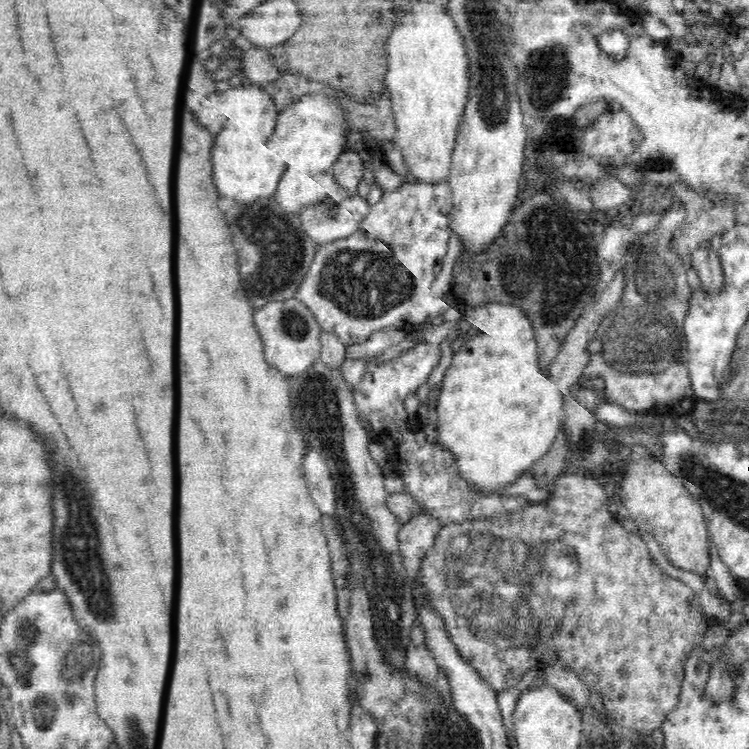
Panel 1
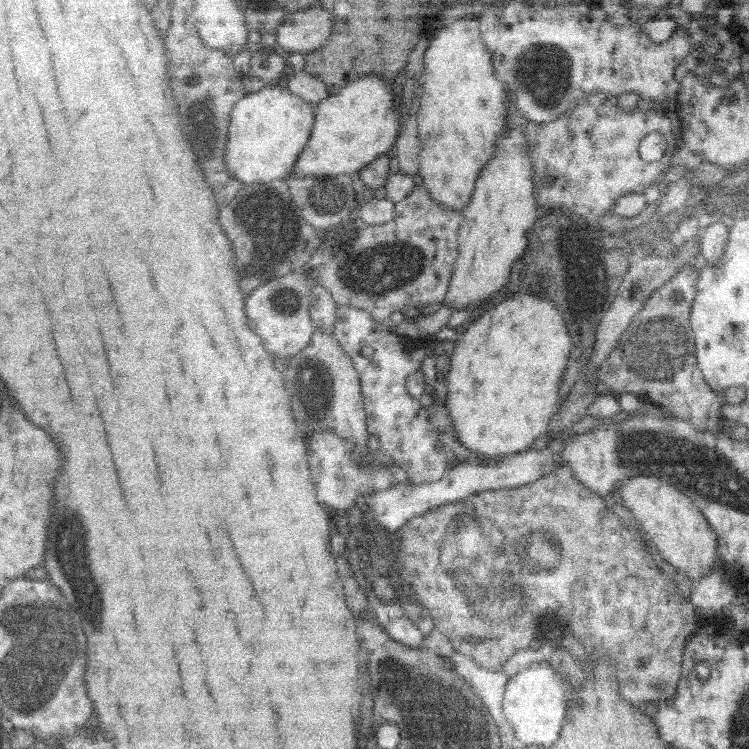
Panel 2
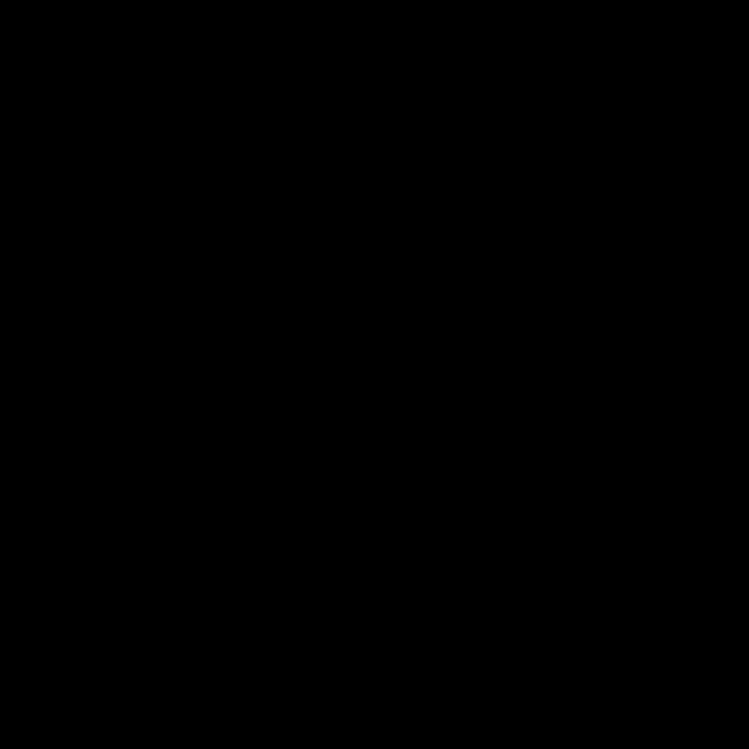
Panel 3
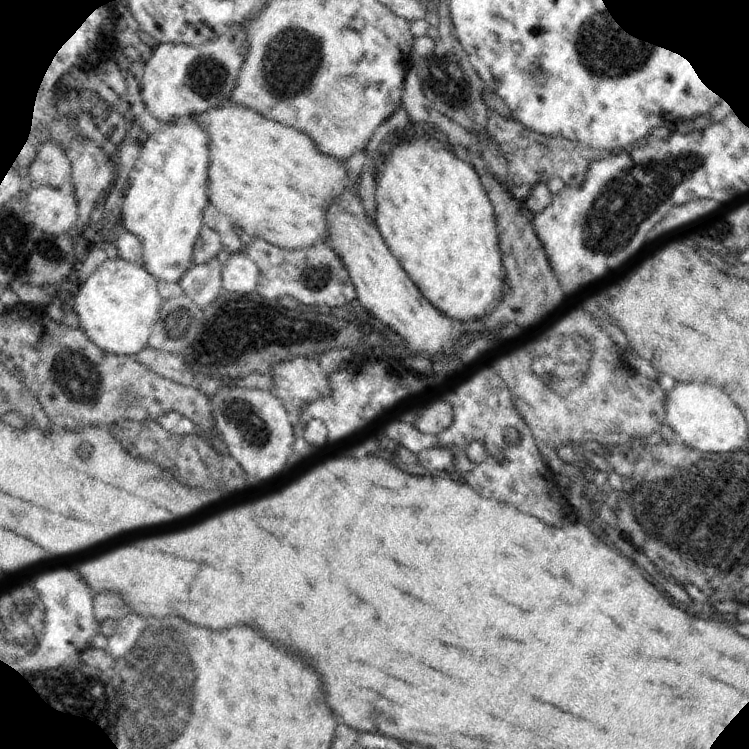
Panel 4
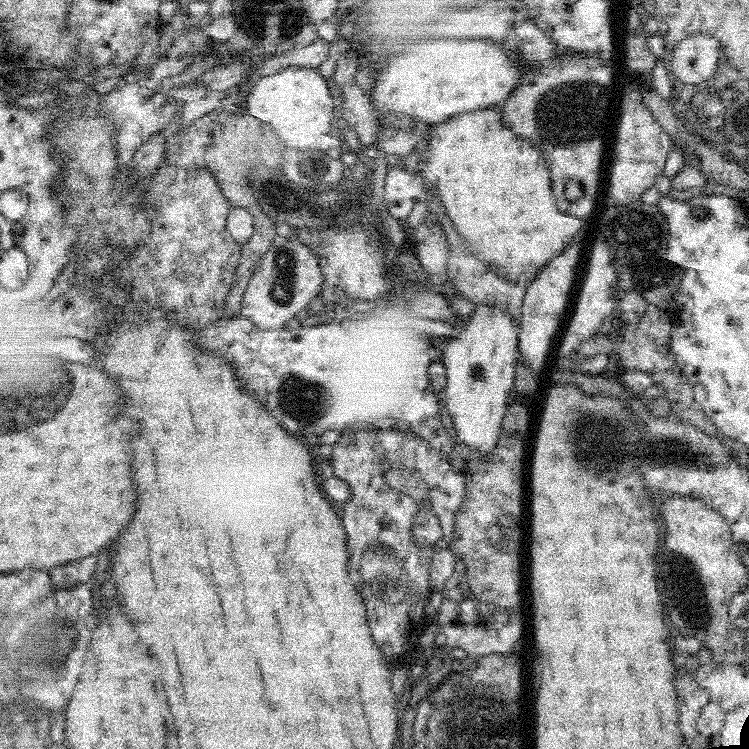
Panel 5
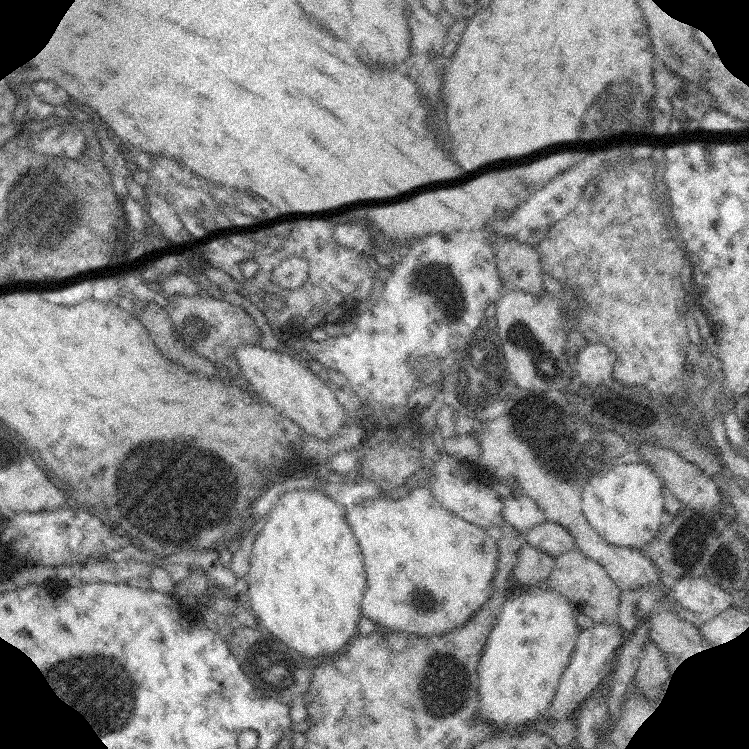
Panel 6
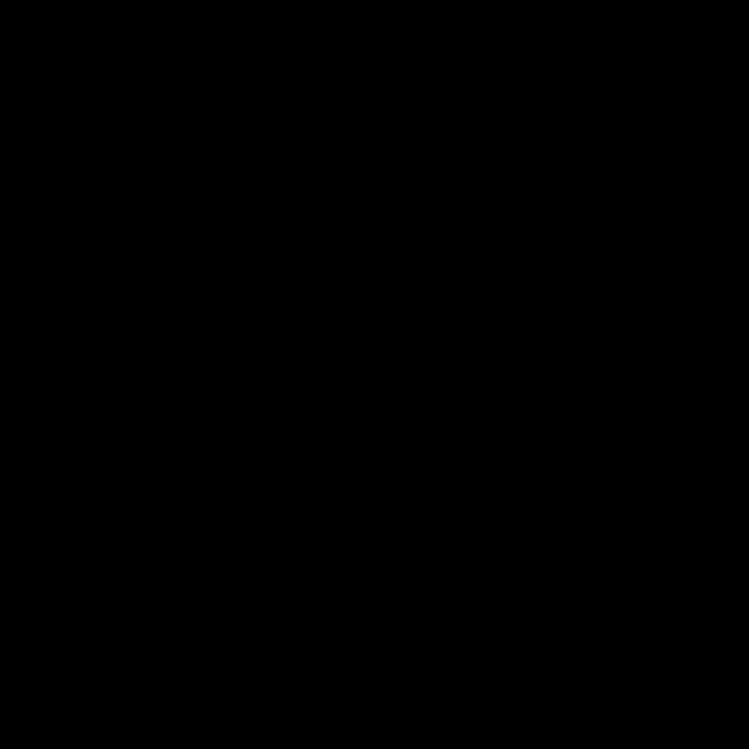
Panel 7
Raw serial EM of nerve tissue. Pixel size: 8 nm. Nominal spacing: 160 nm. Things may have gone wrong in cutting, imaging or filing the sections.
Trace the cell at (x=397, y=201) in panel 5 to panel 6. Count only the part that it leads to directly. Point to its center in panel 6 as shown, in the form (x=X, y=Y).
(x=521, y=513)

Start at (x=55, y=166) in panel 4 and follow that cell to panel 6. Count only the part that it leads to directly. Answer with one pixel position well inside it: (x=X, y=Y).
(x=651, y=675)

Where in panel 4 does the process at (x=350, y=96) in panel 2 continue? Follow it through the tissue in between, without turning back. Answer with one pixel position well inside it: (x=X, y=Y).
(x=167, y=196)

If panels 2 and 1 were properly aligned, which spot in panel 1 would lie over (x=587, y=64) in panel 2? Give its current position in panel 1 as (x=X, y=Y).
(x=574, y=56)

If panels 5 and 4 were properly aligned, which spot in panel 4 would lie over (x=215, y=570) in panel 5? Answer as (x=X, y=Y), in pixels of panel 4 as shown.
(x=421, y=624)

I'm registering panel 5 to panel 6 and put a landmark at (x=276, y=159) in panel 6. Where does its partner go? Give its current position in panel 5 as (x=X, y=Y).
(x=300, y=609)

